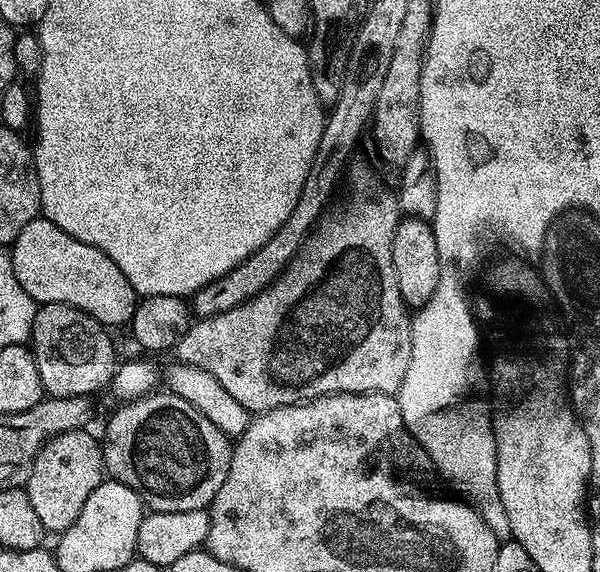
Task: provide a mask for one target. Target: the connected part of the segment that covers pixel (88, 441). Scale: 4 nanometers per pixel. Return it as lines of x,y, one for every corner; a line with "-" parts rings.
87,429
62,432
50,439
37,454
33,470
26,485
30,504
34,504
34,512
38,520
42,520
45,531
53,535
63,534
78,515
82,513
82,504
105,481
104,451
101,443

